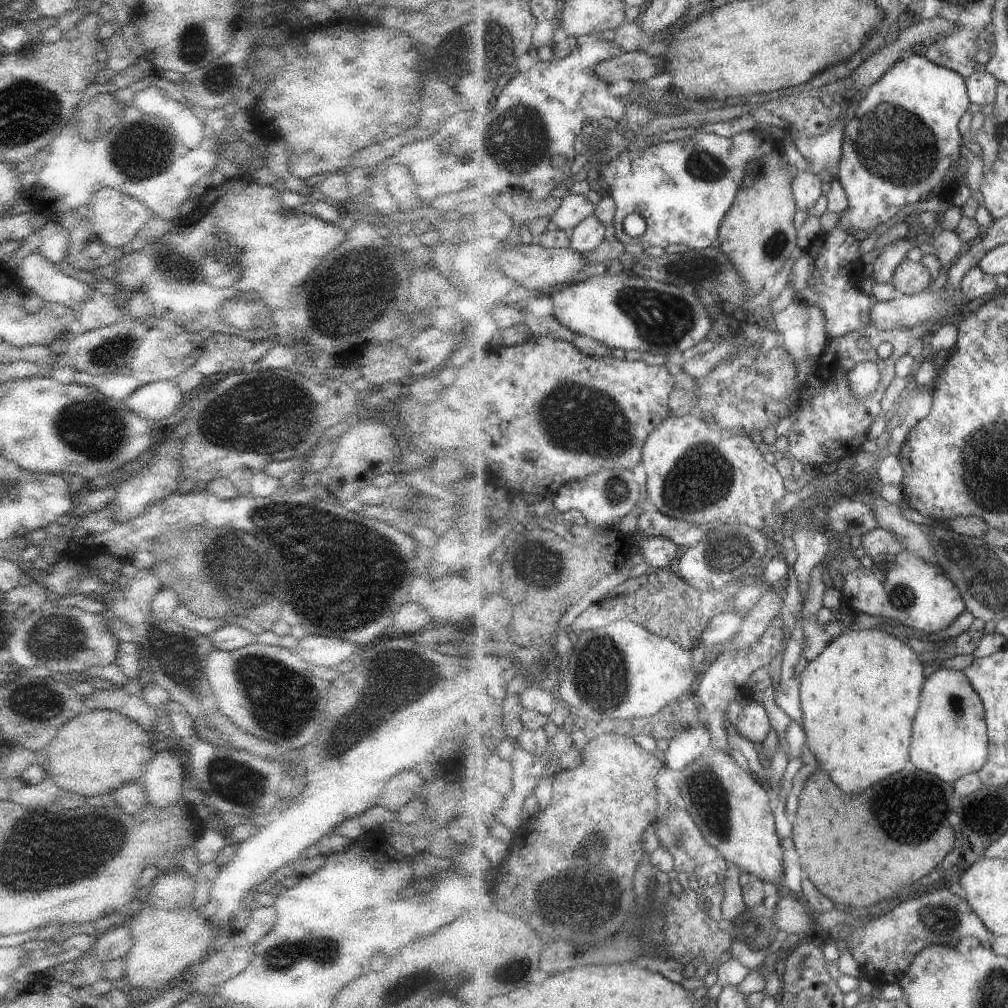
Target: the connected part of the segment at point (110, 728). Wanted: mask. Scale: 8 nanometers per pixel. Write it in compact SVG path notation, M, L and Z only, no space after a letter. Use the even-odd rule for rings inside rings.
M107 709L86 710L60 726L57 734L44 748L48 758L48 772L60 789L84 797L114 793L118 788L142 778L147 763L157 751L153 748L151 734L144 731L136 722L133 722L124 714Z

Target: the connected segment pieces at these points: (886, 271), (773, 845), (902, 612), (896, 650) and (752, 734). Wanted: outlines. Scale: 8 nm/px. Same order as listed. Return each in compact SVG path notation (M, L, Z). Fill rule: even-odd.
M918 237L913 243L893 241L893 246L885 247L876 261L869 268L869 272L877 283L891 283L897 267L907 259L907 252L914 246L919 246L921 239Z
M707 749L694 763L691 763L687 768L677 773L677 780L680 782L680 789L682 790L682 797L686 802L685 809L694 818L693 822L702 830L703 836L710 842L717 850L720 856L727 862L727 865L737 865L743 873L748 872L752 879L759 879L765 882L770 882L777 886L777 880L783 874L783 861L786 851L783 850L782 838L778 835L778 826L774 815L774 809L770 803L771 794L769 793L769 786L763 783L757 776L752 774L744 765L741 759L736 759L725 751L716 751L715 749Z
M907 549L890 559L881 556L875 560L875 567L873 568L859 567L856 571L847 574L844 578L842 593L854 612L890 618L913 630L917 629L924 634L933 634L937 630L947 628L965 610L968 610L966 599L957 584L947 574L942 573L937 565L924 562L921 557L918 557Z
M879 628L852 630L839 635L804 669L800 699L806 745L819 759L820 770L830 774L841 790L847 790L849 794L863 792L907 766L914 734L913 720L918 713L926 681L924 665L907 640Z
M754 701L744 706L735 726L739 734L753 742L753 744L761 744L765 736L771 732L767 710L761 704L757 704Z

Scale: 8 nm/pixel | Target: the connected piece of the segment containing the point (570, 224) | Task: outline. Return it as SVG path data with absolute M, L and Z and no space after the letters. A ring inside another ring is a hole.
M568 194L561 203L559 210L550 218L552 227L572 232L574 228L594 214L595 204L587 195Z

